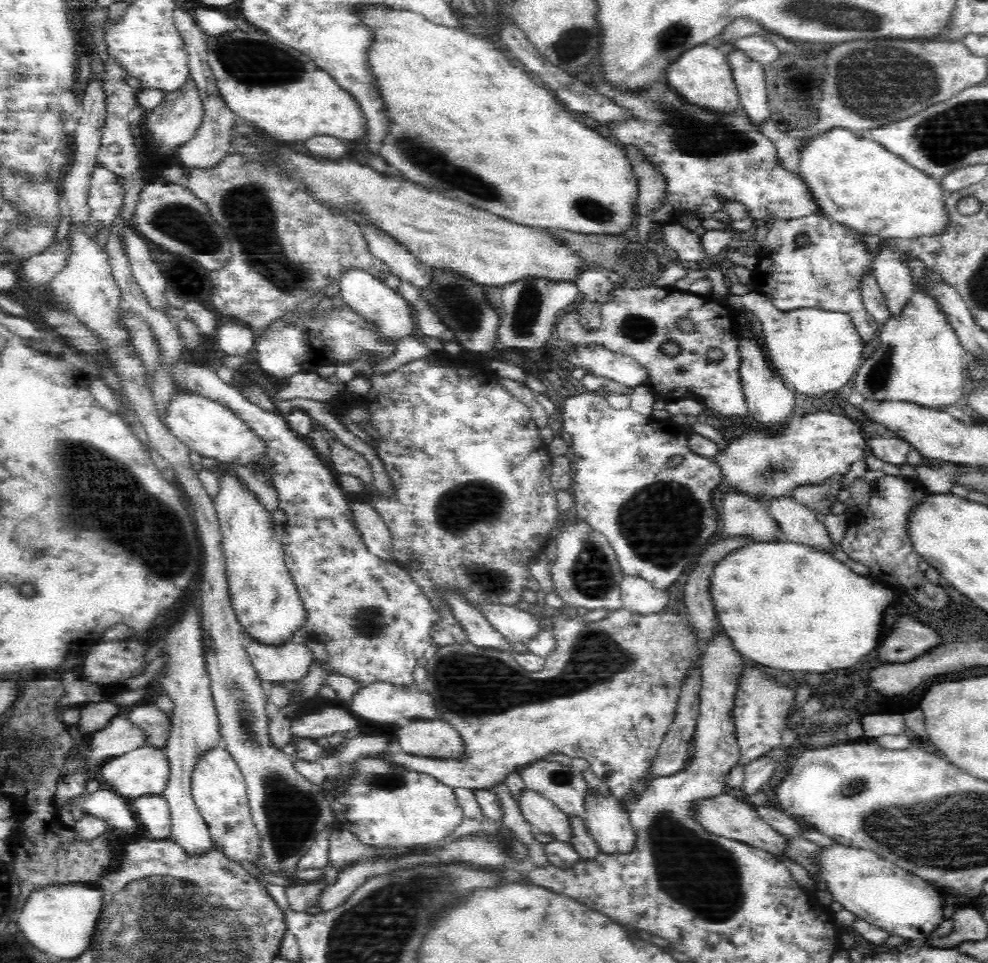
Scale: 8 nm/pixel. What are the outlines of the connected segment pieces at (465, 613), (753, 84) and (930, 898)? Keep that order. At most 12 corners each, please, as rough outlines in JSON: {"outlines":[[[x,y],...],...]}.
{"outlines":[[[448,594],[469,642],[510,651],[510,641],[459,594]],[[744,52],[727,59],[746,115],[770,119],[764,67]],[[837,843],[816,860],[833,900],[923,942],[944,920],[928,882]]]}

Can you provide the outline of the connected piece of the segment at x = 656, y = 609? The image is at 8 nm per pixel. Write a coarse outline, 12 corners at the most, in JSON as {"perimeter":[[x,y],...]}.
{"perimeter":[[626,576],[619,584],[624,609],[661,613],[665,590],[642,577]]}

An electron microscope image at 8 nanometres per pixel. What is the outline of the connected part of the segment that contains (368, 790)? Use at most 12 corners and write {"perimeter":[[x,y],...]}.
{"perimeter":[[380,758],[330,800],[335,826],[388,849],[435,845],[454,788]]}

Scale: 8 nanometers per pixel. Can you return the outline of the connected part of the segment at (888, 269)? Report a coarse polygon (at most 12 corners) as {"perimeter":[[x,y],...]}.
{"perimeter":[[884,238],[873,275],[895,318],[908,306],[912,274],[898,239]]}

